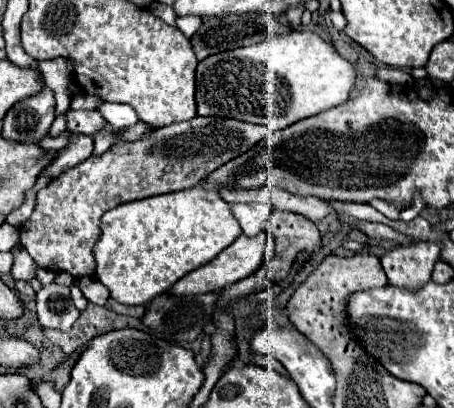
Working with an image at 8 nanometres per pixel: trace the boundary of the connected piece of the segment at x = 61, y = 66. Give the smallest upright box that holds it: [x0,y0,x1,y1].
[38,58,74,114]

